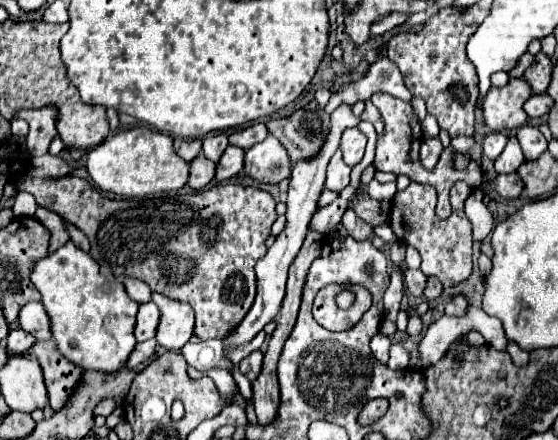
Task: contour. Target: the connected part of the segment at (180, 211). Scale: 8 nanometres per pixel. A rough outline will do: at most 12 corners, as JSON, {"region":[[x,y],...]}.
{"region":[[80,177],[18,191],[118,279],[222,339],[256,295],[274,197],[258,187],[106,199]]}

